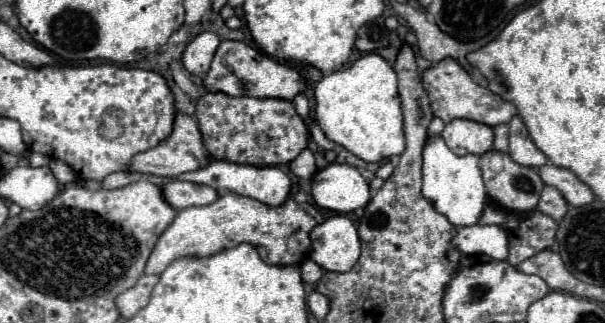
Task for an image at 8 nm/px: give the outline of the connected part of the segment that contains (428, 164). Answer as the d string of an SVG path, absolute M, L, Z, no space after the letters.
M440 135L430 137L424 147L424 165L422 165L422 195L426 201L434 205L438 213L442 213L452 225L464 227L464 225L474 225L478 223L488 195L484 189L482 173L478 167L478 157L476 155L464 155L458 157L454 155L448 145L442 141Z

